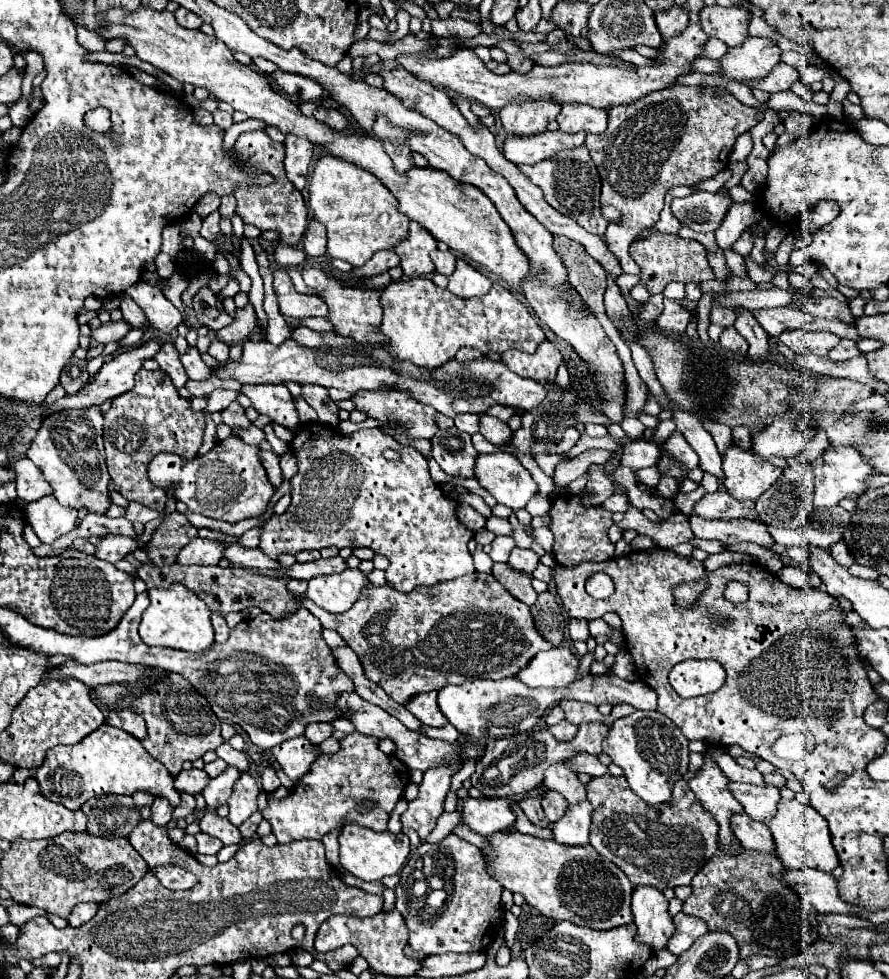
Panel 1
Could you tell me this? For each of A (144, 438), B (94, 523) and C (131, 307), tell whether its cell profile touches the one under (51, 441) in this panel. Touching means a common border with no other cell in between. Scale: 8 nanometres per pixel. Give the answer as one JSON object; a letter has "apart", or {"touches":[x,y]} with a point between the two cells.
{"A":{"touches":[103,448]},"B":{"touches":[97,514]},"C":"apart"}

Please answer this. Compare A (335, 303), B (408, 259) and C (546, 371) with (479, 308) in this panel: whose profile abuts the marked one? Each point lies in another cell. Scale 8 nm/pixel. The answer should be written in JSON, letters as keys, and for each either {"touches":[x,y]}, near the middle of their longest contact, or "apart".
{"A":{"touches":[382,318]},"B":{"touches":[417,276]},"C":{"touches":[524,352]}}

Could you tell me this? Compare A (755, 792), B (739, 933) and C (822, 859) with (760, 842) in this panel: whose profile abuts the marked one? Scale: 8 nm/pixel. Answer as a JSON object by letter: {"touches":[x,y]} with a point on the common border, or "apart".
{"A":{"touches":[753,819]},"B":{"touches":[758,852]},"C":{"touches":[772,837]}}

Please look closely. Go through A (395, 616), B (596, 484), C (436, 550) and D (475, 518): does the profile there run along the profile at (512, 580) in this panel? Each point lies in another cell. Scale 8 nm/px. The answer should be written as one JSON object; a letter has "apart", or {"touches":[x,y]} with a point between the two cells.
{"A":{"touches":[508,592]},"B":"apart","C":"apart","D":"apart"}

